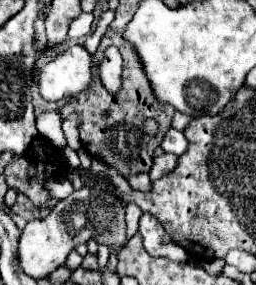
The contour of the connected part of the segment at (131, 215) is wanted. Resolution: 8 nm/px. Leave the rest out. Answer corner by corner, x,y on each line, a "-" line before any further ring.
127,204
125,208
127,208
125,210
125,222
127,222
127,240
129,240
137,234
137,224
139,224
139,218
143,212
135,204

